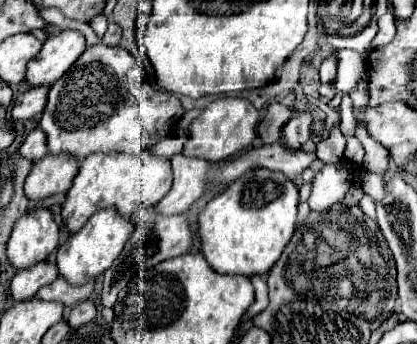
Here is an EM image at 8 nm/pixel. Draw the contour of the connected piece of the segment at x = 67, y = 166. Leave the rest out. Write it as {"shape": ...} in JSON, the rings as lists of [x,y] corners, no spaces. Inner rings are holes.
{"shape":[[[49,154],[33,164],[25,180],[25,196],[29,200],[43,200],[59,192],[65,194],[77,170],[79,160],[75,160],[71,154],[59,154],[59,156]]]}

